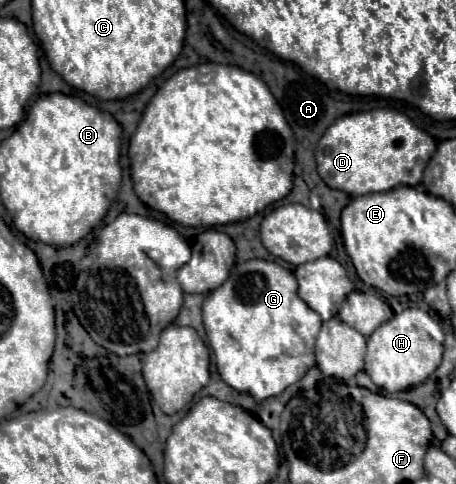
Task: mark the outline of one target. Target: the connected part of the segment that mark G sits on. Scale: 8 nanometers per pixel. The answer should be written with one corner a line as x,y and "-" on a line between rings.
248,260
242,264
238,262
232,268
226,284
210,292
208,298
204,300
202,318
204,318
206,336
214,352
222,380
234,390
248,392
256,400
266,400
270,396
278,396
288,386
302,380
304,374
312,366
316,366
314,344
316,344
316,336
320,332
322,320
304,300
298,298
296,290
298,290
298,284
290,270
268,260

